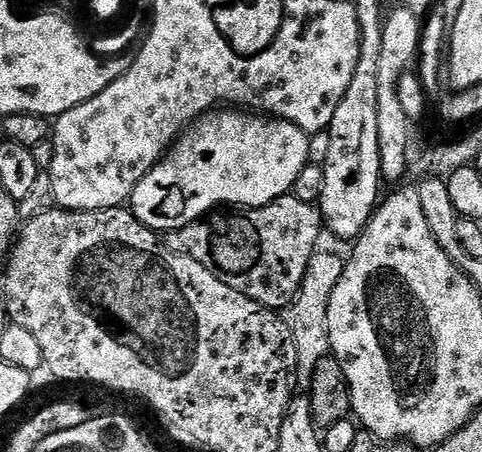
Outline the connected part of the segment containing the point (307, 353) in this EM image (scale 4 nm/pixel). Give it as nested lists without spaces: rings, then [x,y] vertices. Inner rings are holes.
[[[319,250],[315,252],[308,263],[307,274],[296,299],[286,309],[284,318],[288,328],[295,338],[297,352],[297,383],[300,389],[308,389],[314,369],[318,362],[328,357],[330,353],[330,336],[327,330],[327,306],[330,304],[331,293],[342,277],[345,269],[344,257],[331,252]]]

